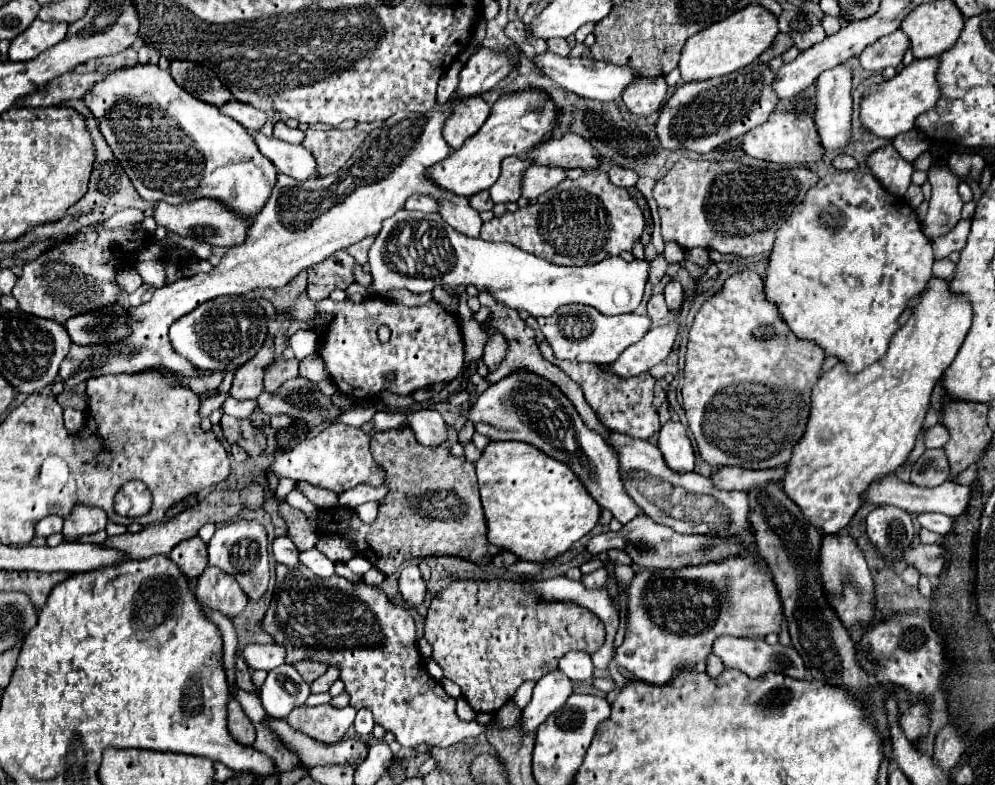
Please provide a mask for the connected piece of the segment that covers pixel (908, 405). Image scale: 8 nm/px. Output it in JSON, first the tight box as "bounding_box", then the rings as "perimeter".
{"bounding_box":[780,278,972,534],"perimeter":[[[930,278],[926,290],[920,294],[916,312],[910,320],[894,334],[888,354],[864,368],[858,374],[848,374],[842,364],[822,374],[810,396],[810,414],[806,430],[800,442],[792,450],[792,458],[786,462],[786,476],[780,480],[780,488],[794,500],[806,520],[824,534],[836,534],[848,526],[858,508],[864,504],[864,494],[882,476],[894,474],[914,448],[916,436],[922,428],[932,390],[944,370],[956,358],[972,324],[972,308],[966,298],[952,296],[946,280]]]}

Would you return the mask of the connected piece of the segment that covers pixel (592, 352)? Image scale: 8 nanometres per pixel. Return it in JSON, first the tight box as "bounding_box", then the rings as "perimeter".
{"bounding_box":[538,304,650,364],"perimeter":[[[570,304],[558,308],[554,316],[538,318],[538,326],[552,344],[552,352],[558,360],[578,360],[590,364],[610,364],[614,362],[630,344],[638,342],[650,328],[648,316],[638,314],[620,314],[620,316],[604,316],[596,308],[588,308],[582,304]]]}

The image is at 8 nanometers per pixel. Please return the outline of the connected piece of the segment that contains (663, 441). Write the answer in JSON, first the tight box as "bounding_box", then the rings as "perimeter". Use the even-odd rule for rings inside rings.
{"bounding_box":[658,420,694,472],"perimeter":[[[668,420],[658,434],[658,448],[664,454],[666,464],[676,472],[694,470],[694,450],[686,434],[686,428],[680,422]]]}

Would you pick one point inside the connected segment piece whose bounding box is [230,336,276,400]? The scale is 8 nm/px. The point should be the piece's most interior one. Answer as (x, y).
(248, 383)

